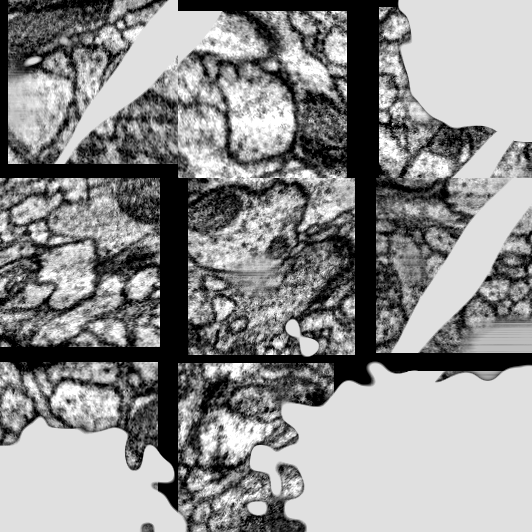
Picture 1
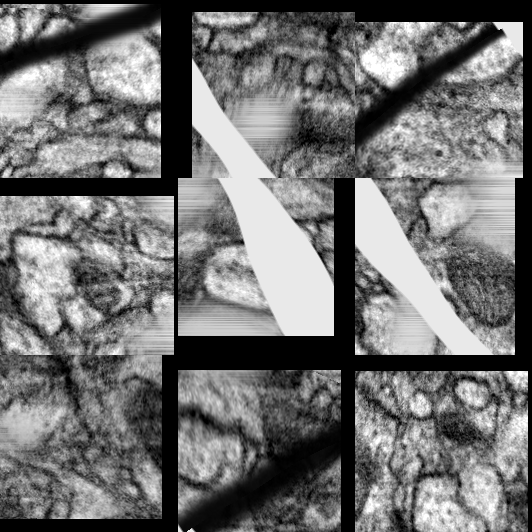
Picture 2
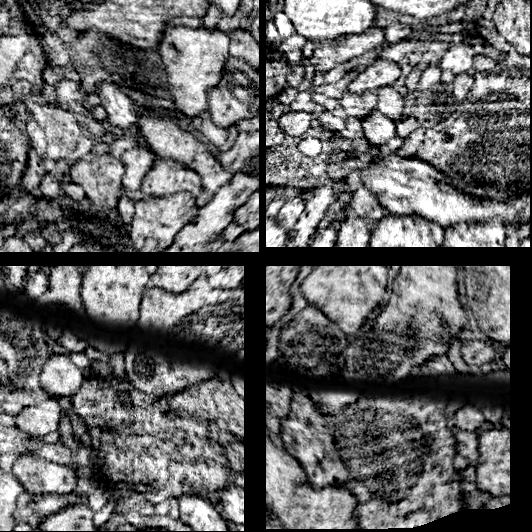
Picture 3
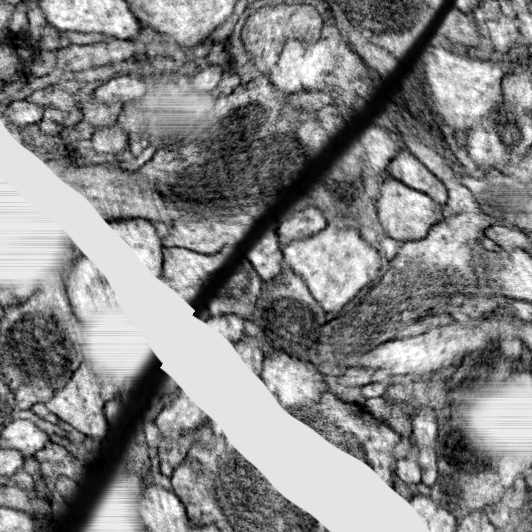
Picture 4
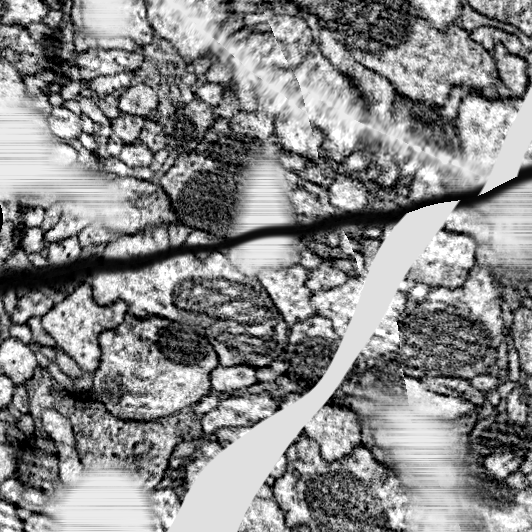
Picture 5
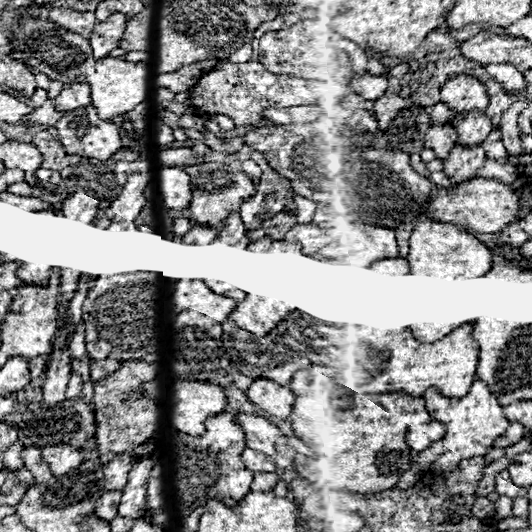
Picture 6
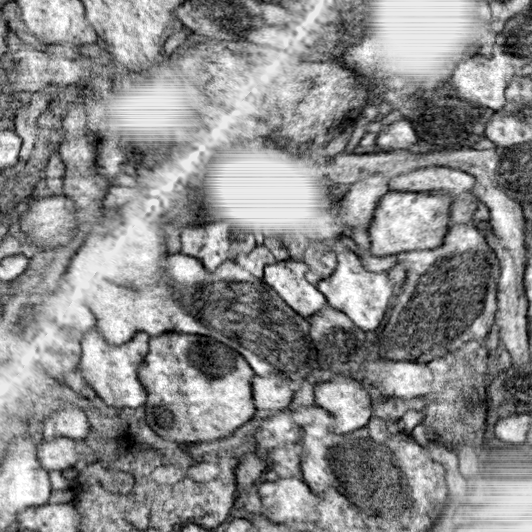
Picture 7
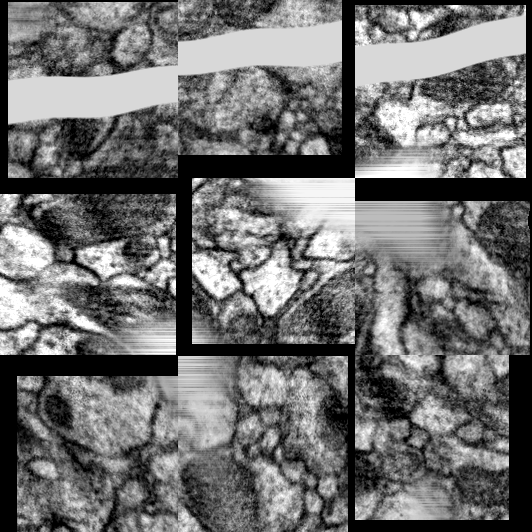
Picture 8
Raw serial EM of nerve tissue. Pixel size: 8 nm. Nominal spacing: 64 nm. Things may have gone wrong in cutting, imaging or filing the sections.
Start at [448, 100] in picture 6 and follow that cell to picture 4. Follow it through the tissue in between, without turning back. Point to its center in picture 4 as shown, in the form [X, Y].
[125, 89]

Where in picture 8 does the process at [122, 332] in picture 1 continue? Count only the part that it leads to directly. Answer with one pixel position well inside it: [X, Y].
[304, 225]

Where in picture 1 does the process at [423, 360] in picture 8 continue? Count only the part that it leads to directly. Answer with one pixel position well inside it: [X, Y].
[394, 27]

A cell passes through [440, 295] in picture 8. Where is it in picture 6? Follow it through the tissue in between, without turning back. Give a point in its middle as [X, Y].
[36, 270]

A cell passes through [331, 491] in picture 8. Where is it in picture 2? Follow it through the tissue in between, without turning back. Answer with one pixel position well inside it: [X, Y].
[419, 405]

